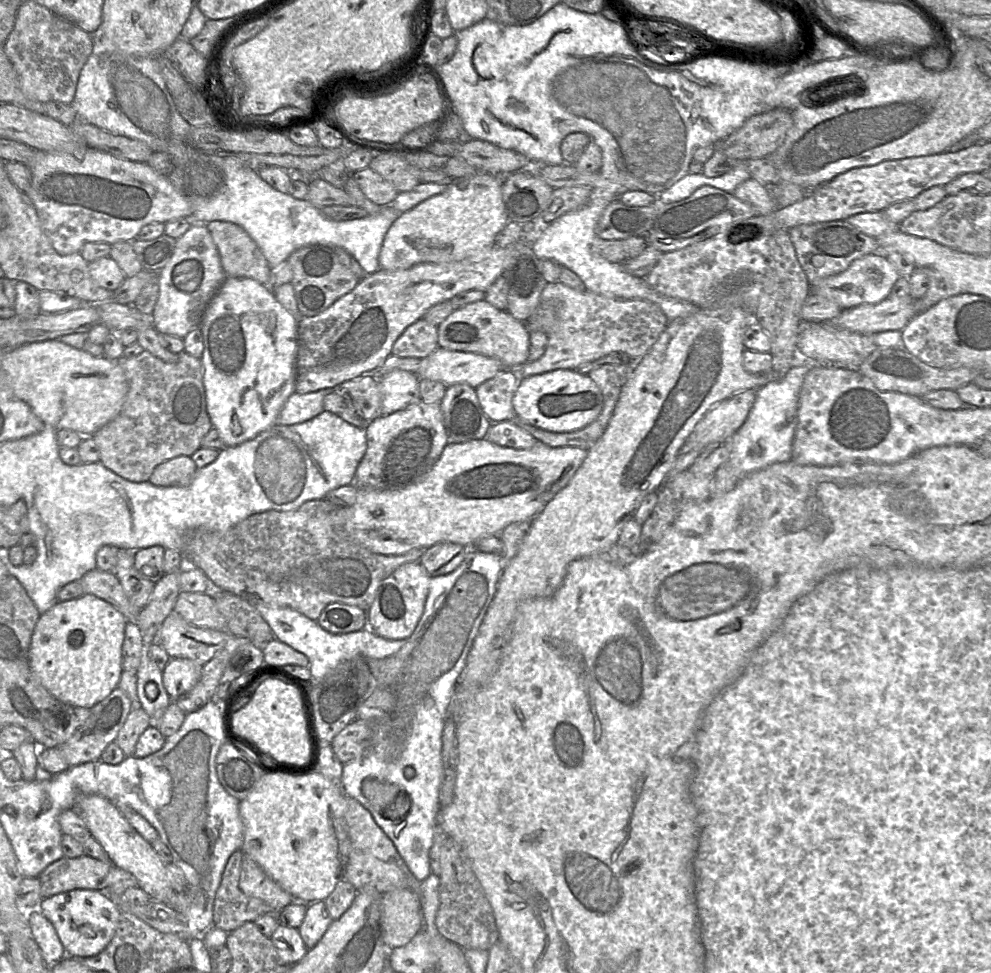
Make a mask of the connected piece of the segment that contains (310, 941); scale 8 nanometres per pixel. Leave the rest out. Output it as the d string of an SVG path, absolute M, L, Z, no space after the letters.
M324 901L308 904L299 933L308 949L313 948L324 936L334 920L330 917Z

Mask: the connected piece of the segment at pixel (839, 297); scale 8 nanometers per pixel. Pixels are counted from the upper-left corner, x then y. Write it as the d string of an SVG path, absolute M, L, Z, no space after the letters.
M880 251L856 259L844 272L813 284L811 295L827 298L838 304L843 310L864 304L876 304L889 297L894 284L900 277L895 267Z

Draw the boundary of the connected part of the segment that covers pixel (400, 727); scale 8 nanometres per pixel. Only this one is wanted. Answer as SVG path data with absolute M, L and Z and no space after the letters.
M468 549L462 562L451 573L430 578L423 614L411 636L401 640L382 638L367 626L352 633L332 634L317 621L293 609L253 605L271 627L275 639L309 659L312 680L322 680L343 663L353 660L363 660L368 666L368 693L357 710L357 719L370 723L373 738L369 750L362 758L343 764L339 782L346 796L355 799L370 812L419 881L424 881L431 874L429 852L441 810L439 794L443 780L444 722L468 653L496 593L504 566L499 555Z

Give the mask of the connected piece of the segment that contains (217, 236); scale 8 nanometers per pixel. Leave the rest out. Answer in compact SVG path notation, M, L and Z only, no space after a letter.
M226 221L206 224L227 277L251 278L267 285L271 268L256 242L239 225Z

